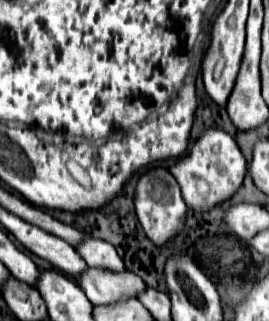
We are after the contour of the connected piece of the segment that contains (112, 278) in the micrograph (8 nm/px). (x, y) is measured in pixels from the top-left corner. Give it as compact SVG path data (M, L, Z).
M87 266L79 276L75 276L79 288L87 294L91 304L111 304L125 296L135 296L143 290L143 280L131 270L103 270Z

